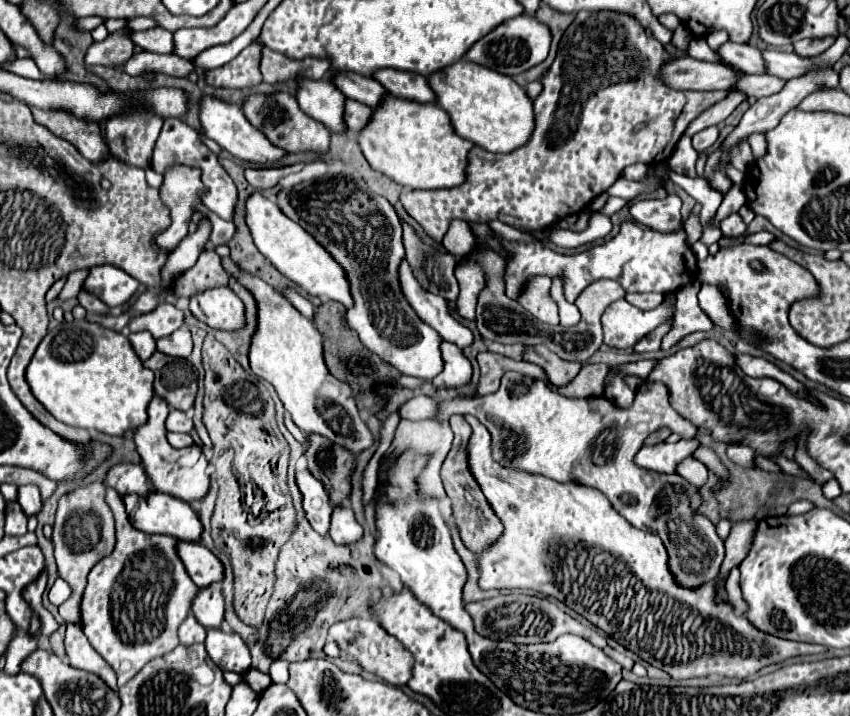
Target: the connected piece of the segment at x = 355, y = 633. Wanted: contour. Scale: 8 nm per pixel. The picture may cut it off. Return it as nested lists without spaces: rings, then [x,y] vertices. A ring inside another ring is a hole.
[[[350,618],[336,622],[330,628],[330,638],[340,646],[342,652],[348,652],[352,658],[360,662],[360,666],[372,674],[382,676],[394,686],[404,686],[410,676],[412,676],[412,666],[414,666],[414,656],[408,652],[394,636],[390,636],[384,628],[380,628],[376,620],[366,620],[366,618]]]

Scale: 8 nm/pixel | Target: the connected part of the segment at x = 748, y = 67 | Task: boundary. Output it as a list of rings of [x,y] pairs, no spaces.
[[[726,42],[718,48],[718,54],[722,56],[722,60],[744,70],[746,74],[766,74],[766,62],[762,58],[762,52],[750,44]]]

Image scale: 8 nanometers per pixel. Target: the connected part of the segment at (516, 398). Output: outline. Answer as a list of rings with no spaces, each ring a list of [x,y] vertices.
[[[506,372],[502,376],[502,384],[494,394],[480,396],[478,400],[460,400],[458,414],[476,416],[492,434],[492,458],[506,468],[518,468],[528,474],[538,474],[556,482],[576,482],[584,486],[592,486],[600,490],[616,512],[620,512],[632,526],[658,534],[664,540],[664,546],[670,556],[670,570],[682,586],[698,586],[706,580],[712,580],[724,558],[724,544],[716,532],[716,526],[710,518],[692,510],[692,496],[700,492],[700,488],[686,482],[680,474],[658,474],[646,468],[640,468],[634,458],[644,446],[644,440],[660,430],[670,428],[680,436],[696,436],[698,428],[678,416],[678,412],[668,404],[668,388],[662,382],[644,382],[636,392],[634,408],[622,410],[614,408],[606,398],[564,398],[540,382],[526,378],[518,372]]]

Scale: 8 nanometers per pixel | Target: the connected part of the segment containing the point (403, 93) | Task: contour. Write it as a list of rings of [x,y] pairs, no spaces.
[[[384,68],[374,78],[388,90],[388,94],[396,98],[406,98],[414,102],[436,102],[436,94],[422,74]]]

